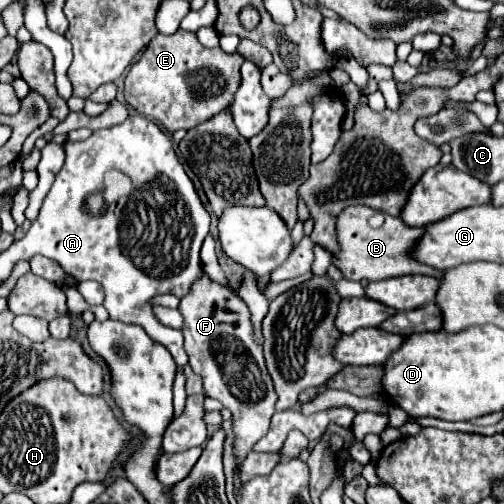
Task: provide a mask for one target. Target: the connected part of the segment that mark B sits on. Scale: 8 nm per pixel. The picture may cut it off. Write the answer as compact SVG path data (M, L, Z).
M366 205L346 207L336 221L336 235L340 243L340 251L332 257L332 263L342 271L344 279L350 281L382 281L388 277L400 277L410 273L424 273L432 277L440 277L442 271L432 267L424 267L416 259L410 257L416 239L422 237L422 229L408 227L400 217L386 215Z

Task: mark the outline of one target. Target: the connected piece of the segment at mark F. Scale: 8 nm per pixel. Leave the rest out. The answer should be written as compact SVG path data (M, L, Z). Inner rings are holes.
M202 273L202 277L192 283L188 295L180 299L178 311L184 317L184 349L190 357L192 371L204 379L206 397L218 399L224 407L232 411L234 491L240 493L240 463L248 457L254 443L268 433L270 419L276 411L278 401L272 379L264 365L262 345L254 339L250 309L244 299L240 299L232 289L212 281L206 273Z

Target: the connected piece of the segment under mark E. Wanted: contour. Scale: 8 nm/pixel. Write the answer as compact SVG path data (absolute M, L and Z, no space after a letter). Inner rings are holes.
M178 29L174 35L156 35L148 47L144 49L142 57L130 67L126 81L124 81L124 99L126 103L138 111L140 115L158 121L166 127L168 133L174 133L176 129L192 129L204 121L208 121L212 115L228 107L234 99L234 93L240 85L240 65L244 63L244 57L234 53L228 55L220 47L208 49L198 39L196 33Z

